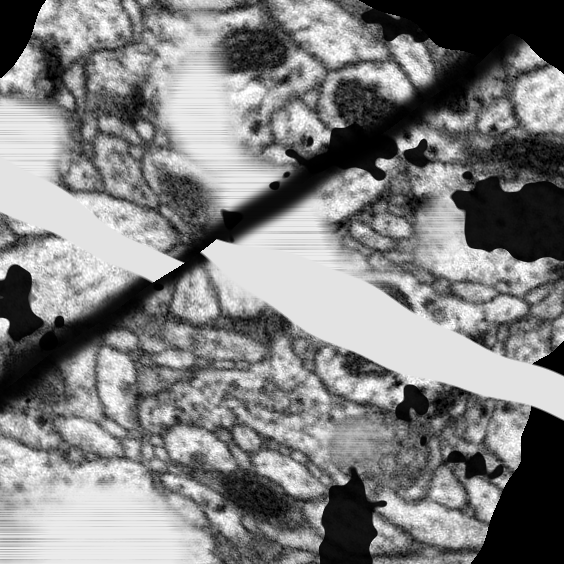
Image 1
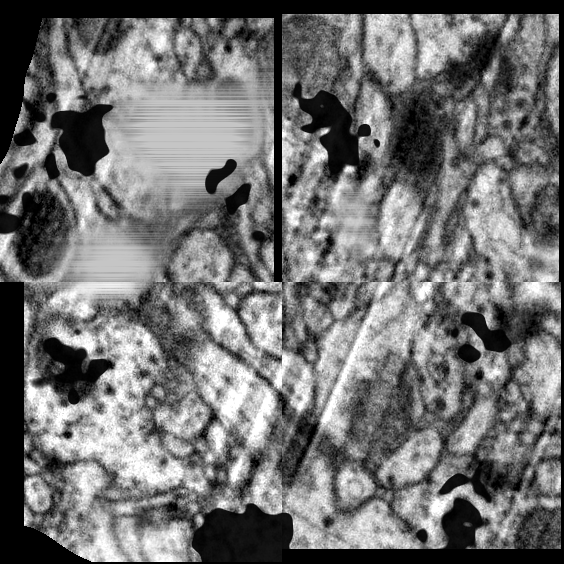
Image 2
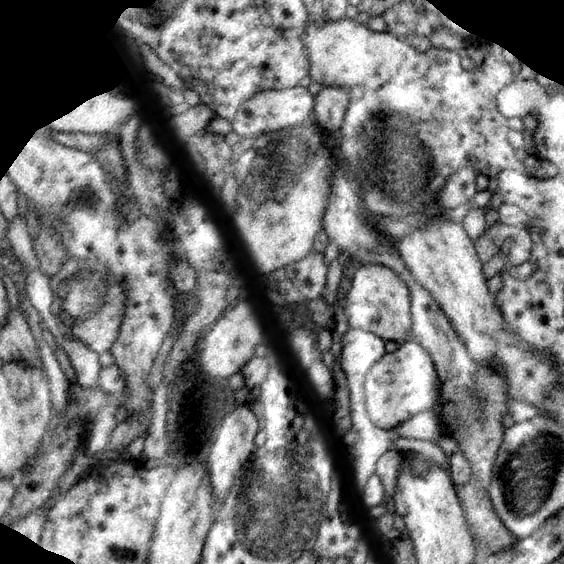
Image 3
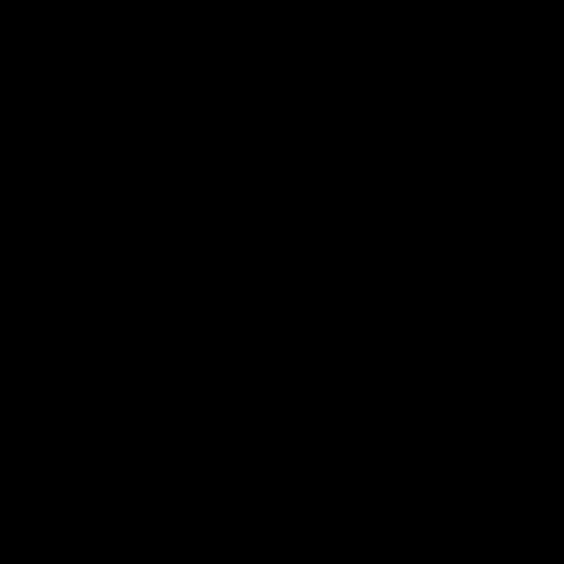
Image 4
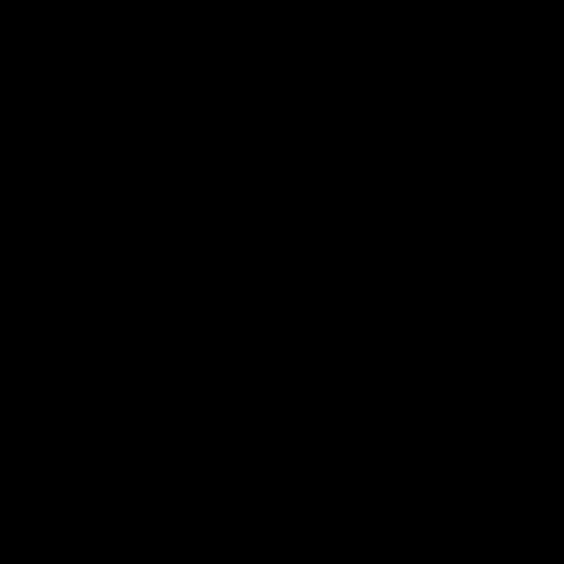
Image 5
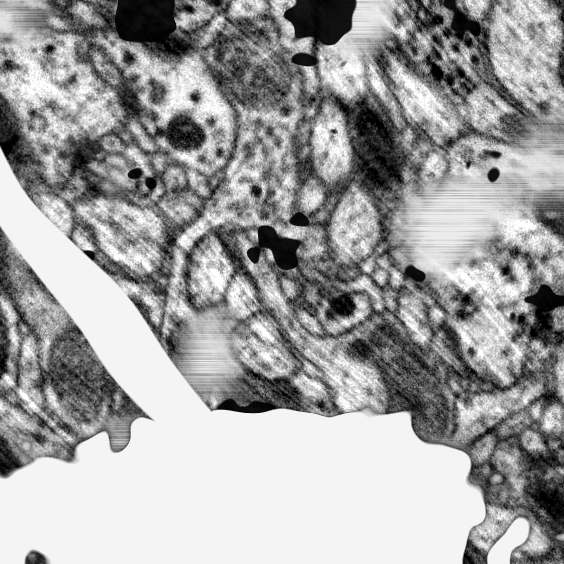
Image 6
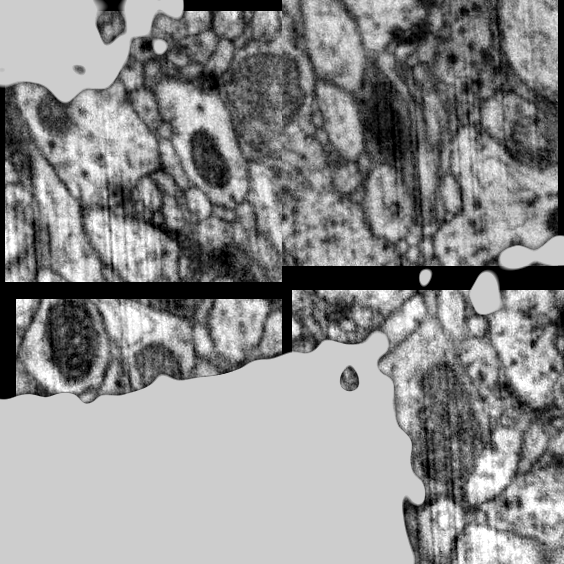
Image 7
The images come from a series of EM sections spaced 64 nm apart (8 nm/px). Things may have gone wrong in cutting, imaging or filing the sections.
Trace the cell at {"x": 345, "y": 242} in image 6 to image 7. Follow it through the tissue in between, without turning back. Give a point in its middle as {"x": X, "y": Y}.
{"x": 389, "y": 210}

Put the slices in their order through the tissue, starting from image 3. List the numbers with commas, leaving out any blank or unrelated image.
3, 2, 7, 1, 6

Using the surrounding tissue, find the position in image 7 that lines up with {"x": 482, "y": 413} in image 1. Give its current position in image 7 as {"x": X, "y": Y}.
{"x": 187, "y": 43}

